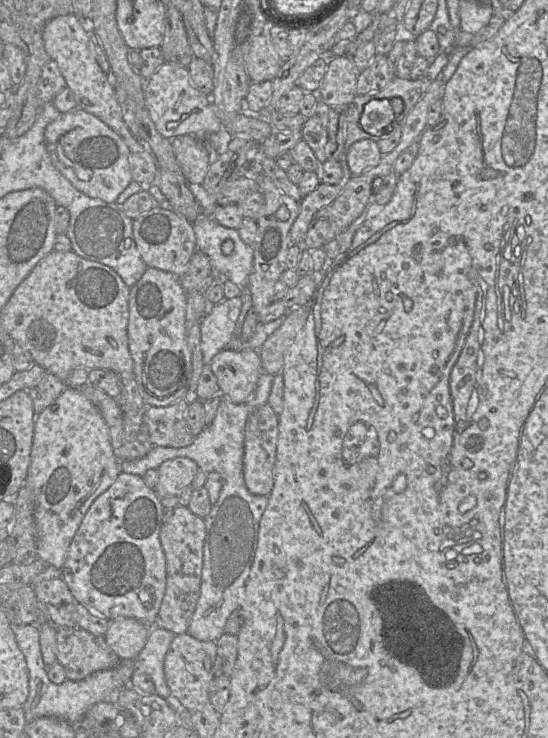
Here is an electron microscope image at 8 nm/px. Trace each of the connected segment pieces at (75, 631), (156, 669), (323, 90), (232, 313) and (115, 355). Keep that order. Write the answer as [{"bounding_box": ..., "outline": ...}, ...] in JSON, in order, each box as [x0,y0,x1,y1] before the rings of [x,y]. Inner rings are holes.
[{"bounding_box":[56,627,121,680],"outline":[[[57,627],[56,657],[64,667],[68,680],[82,680],[91,674],[111,669],[119,664],[121,659],[108,646],[104,635],[93,634],[79,627]]]},{"bounding_box":[134,626,175,699],"outline":[[[152,626],[145,646],[134,660],[134,668],[151,677],[155,685],[155,693],[164,699],[170,695],[170,689],[164,676],[164,659],[174,636],[175,634],[162,627]]]},{"bounding_box":[318,56,359,107],"outline":[[[351,56],[328,60],[327,71],[318,90],[318,98],[329,107],[347,107],[356,97],[359,71]]]},{"bounding_box":[200,295,242,365],"outline":[[[240,295],[210,306],[200,321],[200,344],[204,365],[225,349],[236,336],[237,320],[242,308]]]},{"bounding_box":[2,251,134,383],"outline":[[[51,251],[33,268],[30,274],[19,284],[2,310],[3,326],[15,343],[27,350],[36,364],[43,367],[47,372],[55,375],[66,383],[69,374],[76,369],[87,371],[93,369],[109,370],[116,374],[134,374],[134,362],[128,346],[128,320],[129,320],[129,294],[130,288],[125,285],[121,277],[110,267],[84,259],[74,251]]]}]

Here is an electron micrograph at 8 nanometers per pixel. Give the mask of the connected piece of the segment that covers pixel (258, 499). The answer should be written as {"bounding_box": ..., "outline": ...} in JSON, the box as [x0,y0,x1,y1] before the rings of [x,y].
{"bounding_box":[120,372,273,641],"outline":[[[262,372],[252,397],[243,403],[234,403],[222,397],[213,422],[195,436],[193,443],[182,448],[154,446],[144,457],[131,461],[120,461],[120,470],[124,473],[143,476],[149,469],[158,469],[165,461],[176,457],[190,458],[195,461],[200,471],[217,472],[223,479],[223,487],[216,503],[209,514],[203,518],[205,523],[205,541],[200,597],[196,609],[190,619],[188,633],[200,641],[216,641],[225,631],[224,627],[229,615],[240,606],[242,596],[250,577],[250,568],[257,548],[261,519],[269,503],[268,496],[251,494],[245,484],[243,474],[245,427],[251,413],[268,402],[273,375]]]}

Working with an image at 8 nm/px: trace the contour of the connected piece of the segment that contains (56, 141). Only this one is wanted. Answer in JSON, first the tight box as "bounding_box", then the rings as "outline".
{"bounding_box":[45,108,133,203],"outline":[[[76,108],[47,125],[45,145],[55,168],[83,194],[113,203],[133,181],[129,150],[122,138],[96,116]]]}

